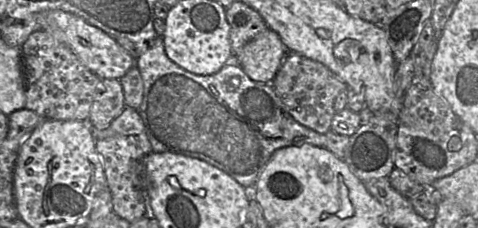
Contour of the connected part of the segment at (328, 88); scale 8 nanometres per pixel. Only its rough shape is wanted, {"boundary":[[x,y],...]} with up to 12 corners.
{"boundary":[[286,55],[271,83],[291,116],[330,131],[348,86],[324,64]]}

